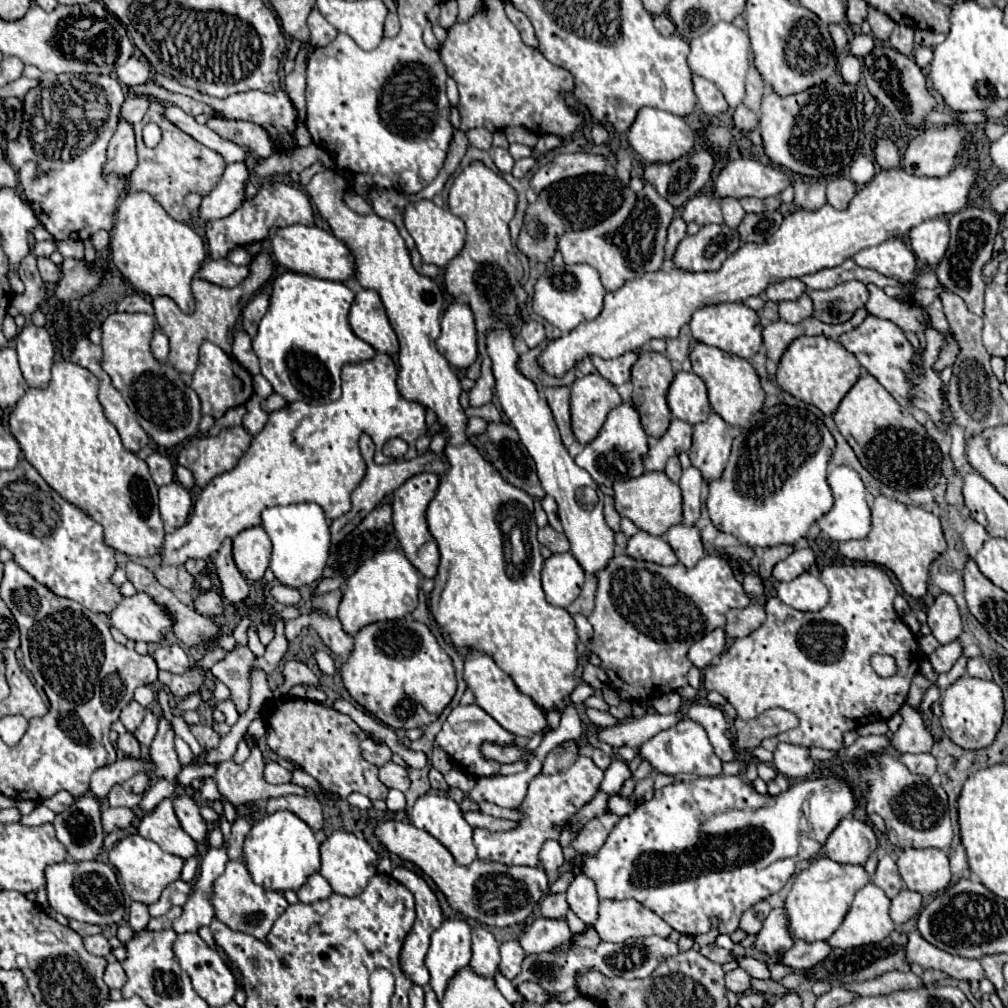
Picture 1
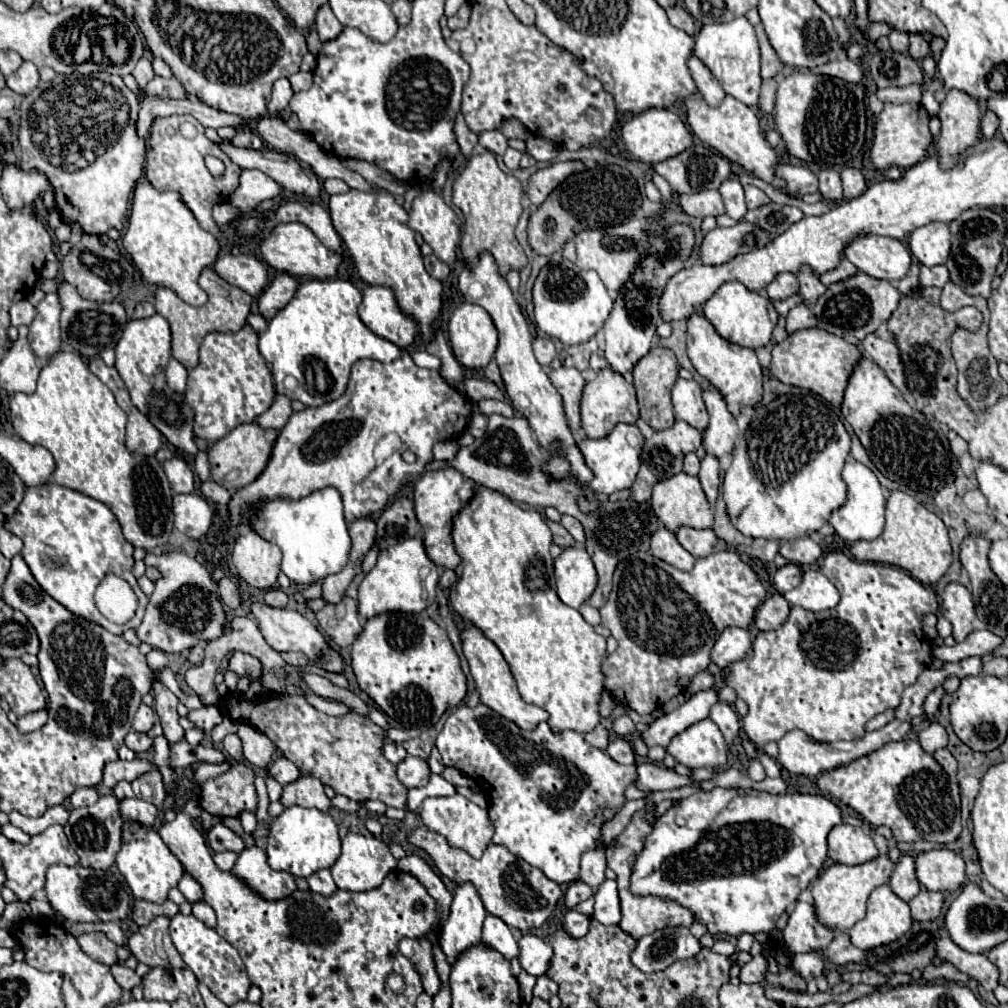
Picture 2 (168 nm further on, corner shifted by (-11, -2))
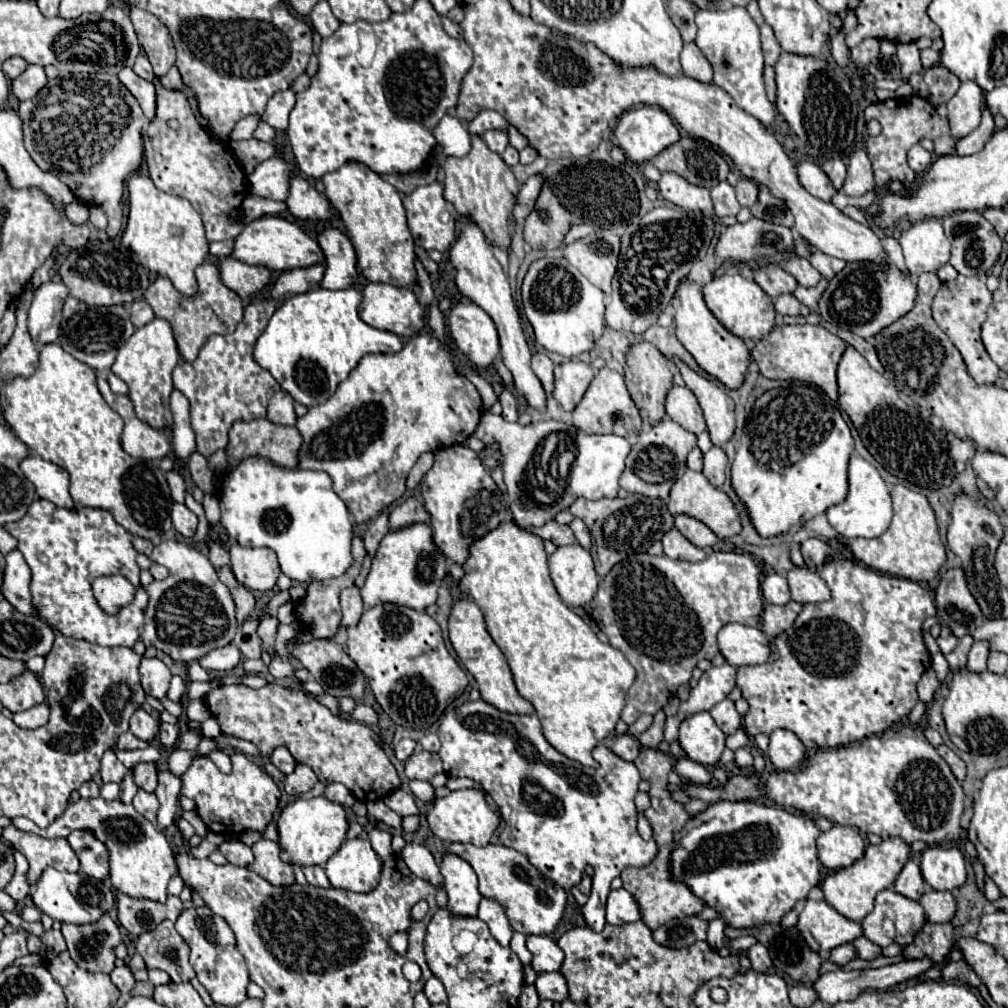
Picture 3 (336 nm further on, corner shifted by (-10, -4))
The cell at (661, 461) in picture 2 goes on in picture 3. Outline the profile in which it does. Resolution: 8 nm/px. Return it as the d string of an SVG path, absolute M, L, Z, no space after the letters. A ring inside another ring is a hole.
M664 418L648 432L640 432L638 442L626 458L626 470L620 476L620 486L628 492L638 492L648 498L666 500L674 480L678 480L686 470L686 456L696 446L696 434L684 430L670 418Z

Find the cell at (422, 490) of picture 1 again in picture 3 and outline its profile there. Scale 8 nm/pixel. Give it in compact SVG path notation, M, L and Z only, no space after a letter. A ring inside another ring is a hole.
M450 446L436 452L434 466L426 472L420 492L424 498L424 508L430 514L432 540L436 548L456 564L464 564L468 548L476 538L494 530L500 522L510 520L506 496L498 490L490 472L484 470L478 454L466 446ZM486 490L486 504L484 504Z

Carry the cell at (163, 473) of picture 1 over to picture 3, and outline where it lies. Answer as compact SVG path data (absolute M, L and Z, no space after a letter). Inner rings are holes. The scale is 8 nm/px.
M169 471L166 475L170 495L172 492L176 494L176 502L184 502L187 490L185 481L179 471Z

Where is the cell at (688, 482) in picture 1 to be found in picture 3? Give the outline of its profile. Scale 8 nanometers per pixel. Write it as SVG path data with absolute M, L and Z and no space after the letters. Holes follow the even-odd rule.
M710 448L706 454L704 454L704 470L702 474L708 478L708 482L716 488L720 488L724 484L724 478L726 478L726 454L722 452L722 448Z

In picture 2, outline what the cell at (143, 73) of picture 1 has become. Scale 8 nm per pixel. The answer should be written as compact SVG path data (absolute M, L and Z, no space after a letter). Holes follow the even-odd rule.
M141 58L141 60L137 62L135 70L133 70L133 78L139 82L141 88L145 88L147 82L153 80L153 76L155 76L155 72L153 72L153 68L151 68L151 62L149 62L147 58Z

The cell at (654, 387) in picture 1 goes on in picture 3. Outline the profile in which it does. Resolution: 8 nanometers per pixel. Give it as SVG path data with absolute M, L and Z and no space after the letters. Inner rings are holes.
M636 342L632 350L626 356L626 368L624 368L624 378L628 392L634 400L634 404L640 410L640 416L644 424L654 424L664 418L664 402L666 394L672 388L672 370L670 370L670 360L650 342Z

